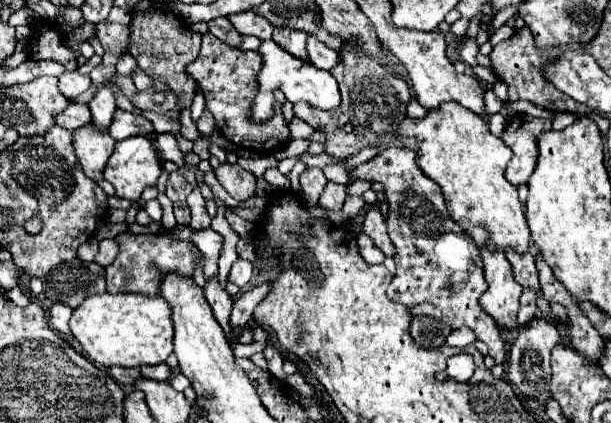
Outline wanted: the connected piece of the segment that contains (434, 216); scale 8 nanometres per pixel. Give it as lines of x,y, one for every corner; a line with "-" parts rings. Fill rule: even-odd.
391,147
381,151
377,157
373,157
371,161
355,167
349,175
349,183
359,181
359,179
367,179
367,181
379,181
385,185
385,197
387,197
387,231
389,237
395,245
395,265
397,265
397,273
393,277
393,281
387,287
387,297
395,303
403,303
411,315
419,317
431,317
437,319
445,325
451,325
451,329
457,327
469,327
473,329
473,333
477,335
477,339
481,339
487,347
489,347
489,355
495,359
495,363
505,365
505,345
503,339
499,335
497,325
493,323
493,319
483,313
483,309
479,309
479,295
487,289
485,277
483,277
483,263
481,263
481,255
479,249
475,247
475,243
459,229
459,225
455,225
455,221
451,221
451,217
447,217
445,211
445,199
443,193
439,189
439,185
435,181
431,181
427,175
423,175
423,171
417,165
417,153
413,149
405,149
405,147

